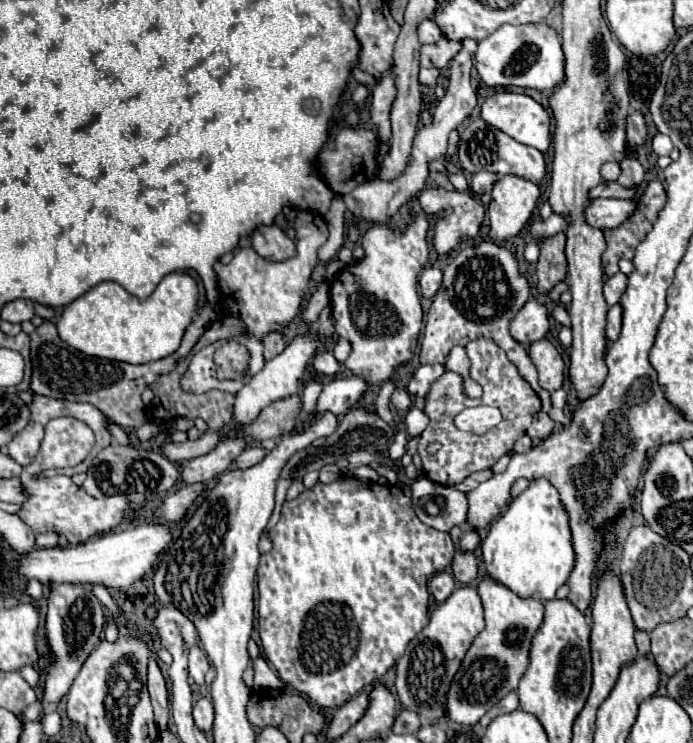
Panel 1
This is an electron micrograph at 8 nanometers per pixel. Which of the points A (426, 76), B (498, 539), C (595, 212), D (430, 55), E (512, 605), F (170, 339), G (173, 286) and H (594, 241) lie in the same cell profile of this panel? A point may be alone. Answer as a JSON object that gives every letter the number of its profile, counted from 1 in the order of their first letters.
{"A":1,"B":2,"C":3,"D":4,"E":5,"F":6,"G":6,"H":7}

